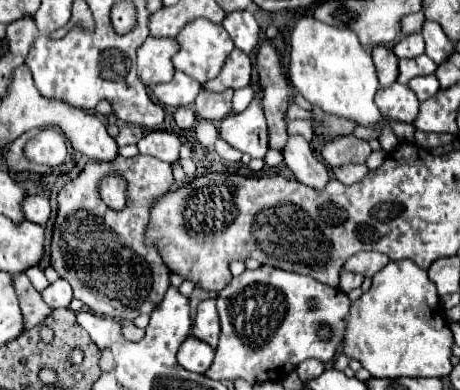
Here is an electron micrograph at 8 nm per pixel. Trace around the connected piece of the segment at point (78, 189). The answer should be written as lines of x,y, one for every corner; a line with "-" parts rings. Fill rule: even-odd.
118,156
114,162
88,162
80,176
64,186
58,194
58,218
50,248
50,262
60,274
60,278
68,280
74,288
74,298
82,300
94,314
110,316
120,322
132,322
140,314
150,314
164,298
170,288
170,268
162,262
160,250
156,246
146,244
146,232
150,226
150,210
156,200
160,200
166,192
170,192
174,184
172,166
168,162
160,162
152,156
134,156
122,158
-
104,176
122,176
126,180
126,206
122,210
112,210
100,198
100,182

